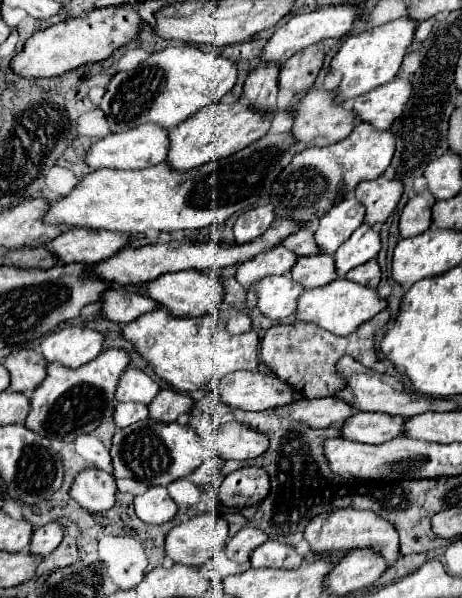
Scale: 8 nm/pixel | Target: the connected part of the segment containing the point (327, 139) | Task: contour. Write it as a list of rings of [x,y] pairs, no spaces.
[[[312,88],[294,106],[294,126],[292,126],[290,134],[296,144],[324,148],[324,146],[332,146],[332,144],[344,140],[352,132],[354,120],[356,120],[356,116],[352,114],[352,110],[344,110],[342,104],[332,102],[332,92]]]

